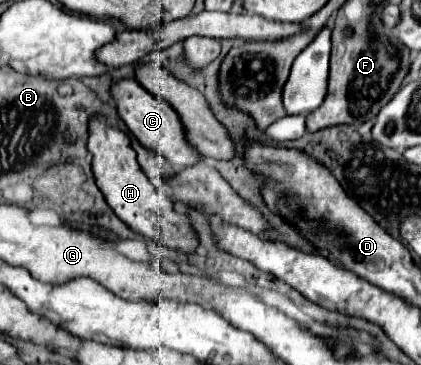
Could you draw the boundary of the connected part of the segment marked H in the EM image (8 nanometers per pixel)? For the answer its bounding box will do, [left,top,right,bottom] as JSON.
[87,114,199,254]

